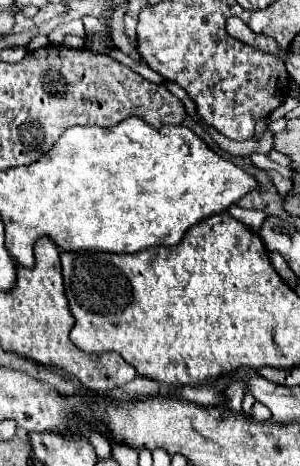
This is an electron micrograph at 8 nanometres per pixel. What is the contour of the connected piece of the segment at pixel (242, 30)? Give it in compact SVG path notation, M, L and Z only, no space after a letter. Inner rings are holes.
M235 16L227 20L227 32L229 32L229 36L233 36L241 42L247 42L247 44L251 44L251 36L255 36L251 32L251 28L241 18L235 18Z

